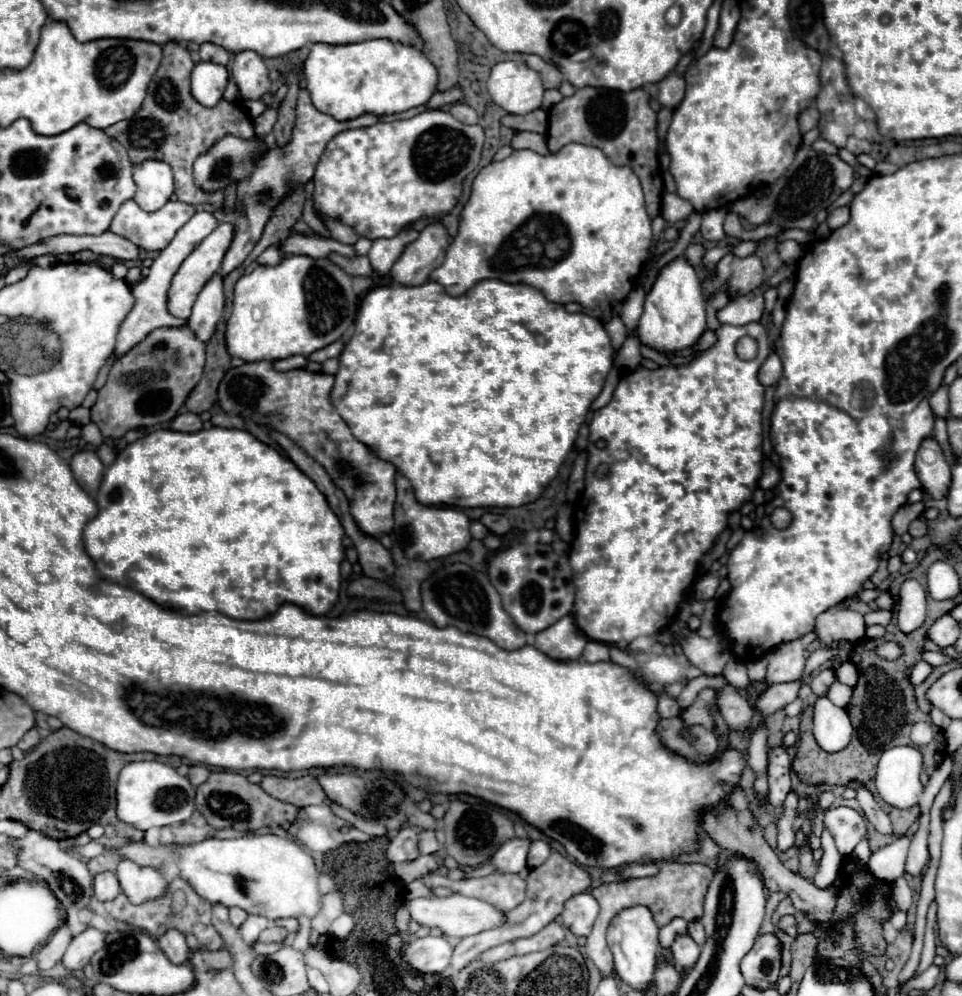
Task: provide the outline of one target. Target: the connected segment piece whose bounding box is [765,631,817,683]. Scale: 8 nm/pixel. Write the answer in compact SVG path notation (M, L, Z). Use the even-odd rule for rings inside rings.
M807 633L801 639L789 641L779 645L767 655L769 667L767 667L767 683L785 683L785 681L795 681L803 673L805 665L805 653L807 647L817 639L817 633Z

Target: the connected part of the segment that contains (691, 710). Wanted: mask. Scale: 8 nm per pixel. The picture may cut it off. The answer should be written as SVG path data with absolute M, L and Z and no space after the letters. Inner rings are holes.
M705 687L697 693L695 701L681 711L681 721L683 721L683 729L681 735L689 741L695 743L695 739L689 735L689 729L695 725L703 725L707 731L715 729L715 711L717 711L717 697L719 691L713 687Z

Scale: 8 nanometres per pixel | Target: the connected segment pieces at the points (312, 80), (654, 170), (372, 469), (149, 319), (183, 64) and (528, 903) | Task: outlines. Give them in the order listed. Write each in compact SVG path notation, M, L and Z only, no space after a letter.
M375 39L349 45L315 43L303 63L303 75L313 105L337 121L365 113L395 115L425 105L437 91L437 69L417 49L389 39Z
M583 87L573 97L565 97L549 111L549 151L555 153L567 143L583 143L597 147L615 165L631 165L639 175L639 181L647 199L647 213L655 219L661 213L663 177L657 163L657 133L655 111L649 107L649 97L643 89L629 93Z
M257 361L257 363L245 363L241 367L233 367L225 373L221 385L219 385L219 405L225 413L239 415L243 419L251 419L257 425L263 425L271 431L279 431L287 435L301 451L305 451L313 461L317 461L331 477L333 485L337 487L337 477L353 477L353 497L351 497L351 515L367 535L381 535L389 533L393 529L393 503L395 503L395 467L387 461L377 459L369 453L369 449L359 443L353 435L349 425L341 419L337 409L329 401L329 393L333 387L333 375L323 373L311 373L307 369L293 369L287 373L277 373L269 361Z
M197 211L179 231L177 235L173 237L173 241L159 253L159 257L153 261L153 265L149 267L149 275L133 285L133 297L135 297L135 305L133 309L127 313L125 321L121 323L121 329L119 329L119 335L117 335L117 345L115 345L115 355L123 355L127 353L133 345L137 345L139 341L143 341L153 329L157 327L181 327L181 325L187 325L187 321L183 319L177 319L173 315L169 315L165 303L167 303L167 289L169 289L169 283L173 279L173 275L177 273L177 269L181 267L181 263L187 259L187 255L217 227L219 223L215 221L213 213L207 213L207 211Z
M175 41L167 43L167 53L163 55L159 69L149 83L147 97L143 105L139 107L139 111L135 113L133 121L129 121L129 125L111 125L105 129L105 133L121 141L133 165L139 165L141 161L147 161L147 159L165 161L167 165L171 165L173 177L175 177L175 189L177 189L175 195L179 201L189 203L189 205L209 203L215 209L221 209L223 191L221 189L213 193L203 191L195 183L193 161L201 153L207 153L225 135L235 135L235 137L249 141L255 137L255 131L253 131L253 121L249 125L249 117L243 113L241 107L225 99L221 99L215 107L205 107L195 101L195 97L191 95L191 87L189 87L189 75L191 75L193 65L195 63L191 59L191 53L185 47L181 47Z
M553 851L551 857L543 865L539 865L537 869L529 871L527 897L519 907L509 911L507 923L503 927L497 927L497 929L491 929L491 931L483 931L483 933L471 935L471 937L463 937L461 943L455 947L453 965L457 969L463 969L467 963L477 959L479 953L483 953L483 951L487 951L487 949L491 949L491 947L495 947L499 943L535 935L537 931L541 931L545 925L549 925L551 921L555 921L563 913L563 905L565 905L567 899L571 899L577 893L587 891L589 887L591 887L591 875L585 869L581 869L577 863L569 861L565 855Z

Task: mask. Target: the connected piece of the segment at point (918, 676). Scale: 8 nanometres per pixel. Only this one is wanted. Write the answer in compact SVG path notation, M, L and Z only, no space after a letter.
M919 661L917 665L913 665L909 679L913 681L913 685L919 685L921 681L925 681L925 679L929 677L929 673L931 673L931 671L933 671L933 667L931 667L931 665L927 665L925 661Z

